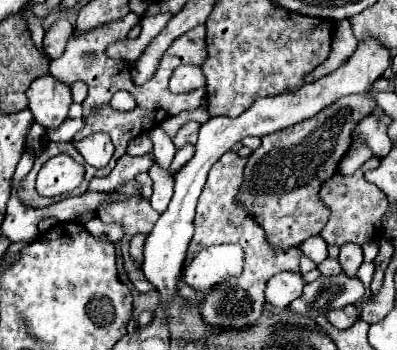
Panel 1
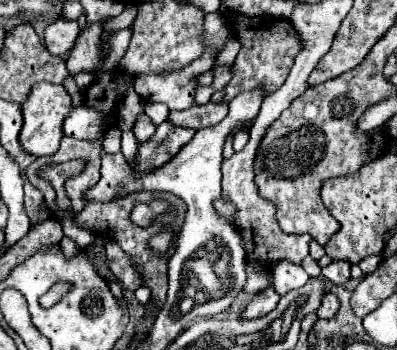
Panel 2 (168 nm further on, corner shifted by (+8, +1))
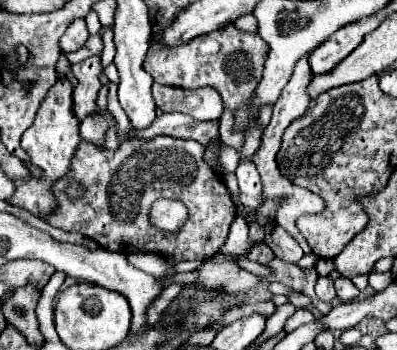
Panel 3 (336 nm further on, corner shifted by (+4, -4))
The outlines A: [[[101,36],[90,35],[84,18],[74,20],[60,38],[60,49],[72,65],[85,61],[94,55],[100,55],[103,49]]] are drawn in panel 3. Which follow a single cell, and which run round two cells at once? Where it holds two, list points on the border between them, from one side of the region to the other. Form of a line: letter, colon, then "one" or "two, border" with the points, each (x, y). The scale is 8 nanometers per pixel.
A: two, border (91, 35), (81, 47), (66, 54)

